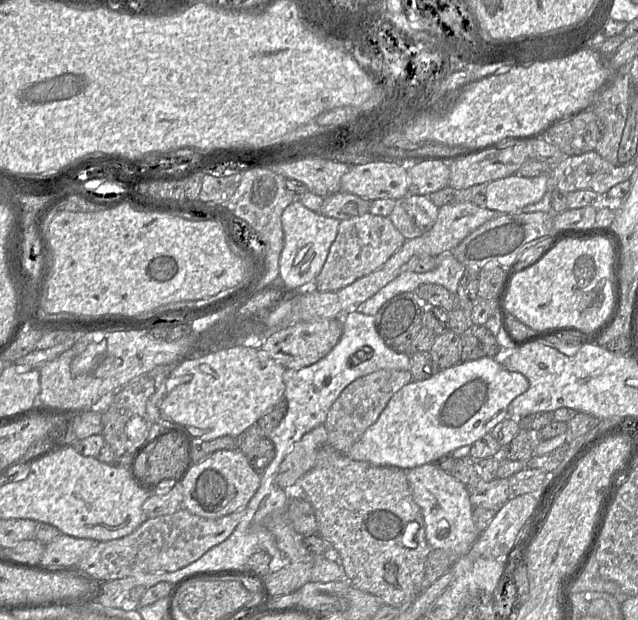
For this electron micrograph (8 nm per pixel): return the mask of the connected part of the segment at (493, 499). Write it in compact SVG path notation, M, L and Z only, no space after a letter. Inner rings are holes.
M495 478L490 482L481 481L469 489L469 500L474 508L497 512L510 499L509 479Z

